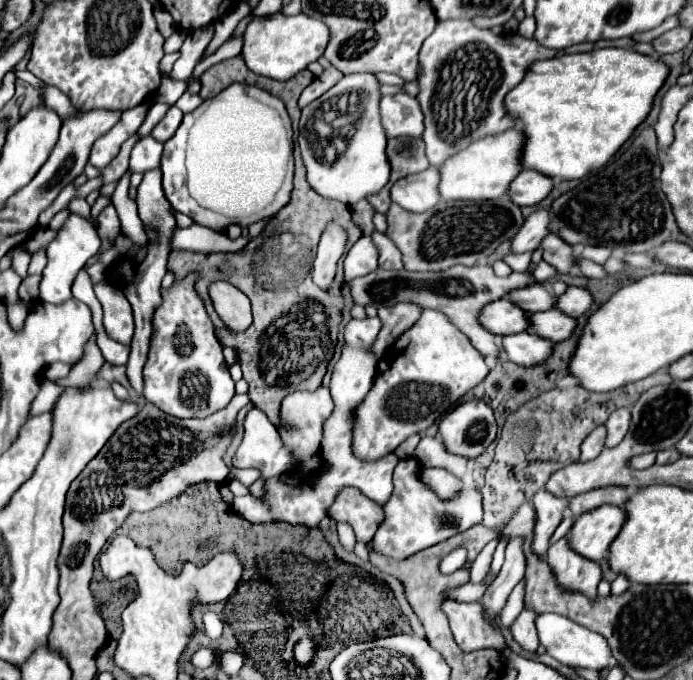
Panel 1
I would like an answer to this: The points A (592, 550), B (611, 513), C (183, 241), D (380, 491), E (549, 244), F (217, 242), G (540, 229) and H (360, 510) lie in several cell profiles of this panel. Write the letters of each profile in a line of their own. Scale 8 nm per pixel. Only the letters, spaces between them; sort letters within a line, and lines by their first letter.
A B
C F
D
E
G
H

